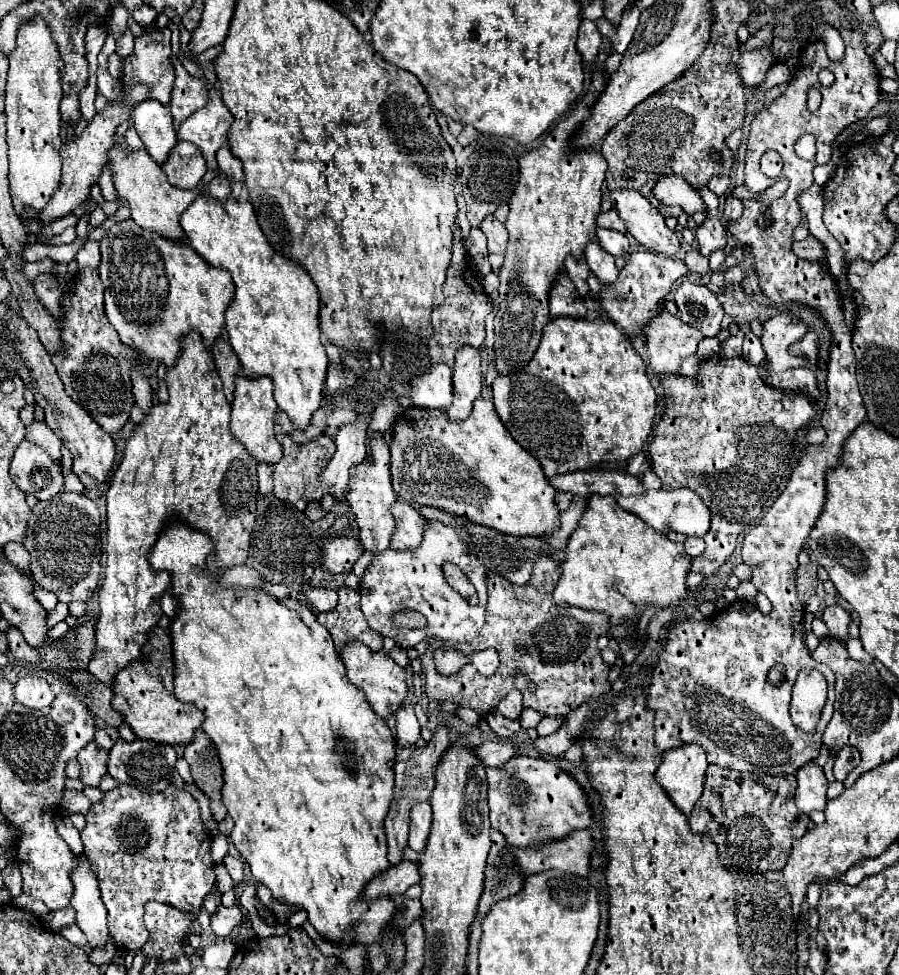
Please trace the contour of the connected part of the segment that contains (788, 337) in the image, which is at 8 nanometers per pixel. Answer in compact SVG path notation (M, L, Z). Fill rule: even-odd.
M789 311L777 313L763 323L761 343L763 343L763 349L767 353L767 359L773 371L789 369L787 367L787 357L789 357L787 347L793 341L799 341L807 331L809 331L807 325L795 319Z

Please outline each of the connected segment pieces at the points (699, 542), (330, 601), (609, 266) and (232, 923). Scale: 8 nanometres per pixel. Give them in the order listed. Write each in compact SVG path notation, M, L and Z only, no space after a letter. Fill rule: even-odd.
M687 539L685 541L685 551L689 557L697 557L705 551L705 541L703 539Z
M303 581L301 583L301 593L305 601L315 607L317 611L331 611L337 605L337 591L333 589L323 589L323 587L313 587L311 583Z
M591 243L591 247L587 247L585 261L603 285L611 285L617 281L619 269L615 267L615 257L611 257L607 251L603 251L599 247L599 243Z
M233 905L233 907L219 907L217 915L211 917L211 929L215 935L219 937L225 937L231 933L233 927L241 925L243 923L243 909L239 905Z

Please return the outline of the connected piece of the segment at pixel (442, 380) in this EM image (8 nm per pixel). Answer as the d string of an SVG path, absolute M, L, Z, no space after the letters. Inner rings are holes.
M433 365L429 373L411 381L409 399L421 409L449 409L453 401L453 371L447 365Z

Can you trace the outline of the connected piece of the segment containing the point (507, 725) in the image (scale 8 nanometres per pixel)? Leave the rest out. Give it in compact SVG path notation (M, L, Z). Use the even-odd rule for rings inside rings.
M497 709L491 711L491 729L499 739L509 739L517 731L521 731L521 723L517 719L507 719L503 717Z

